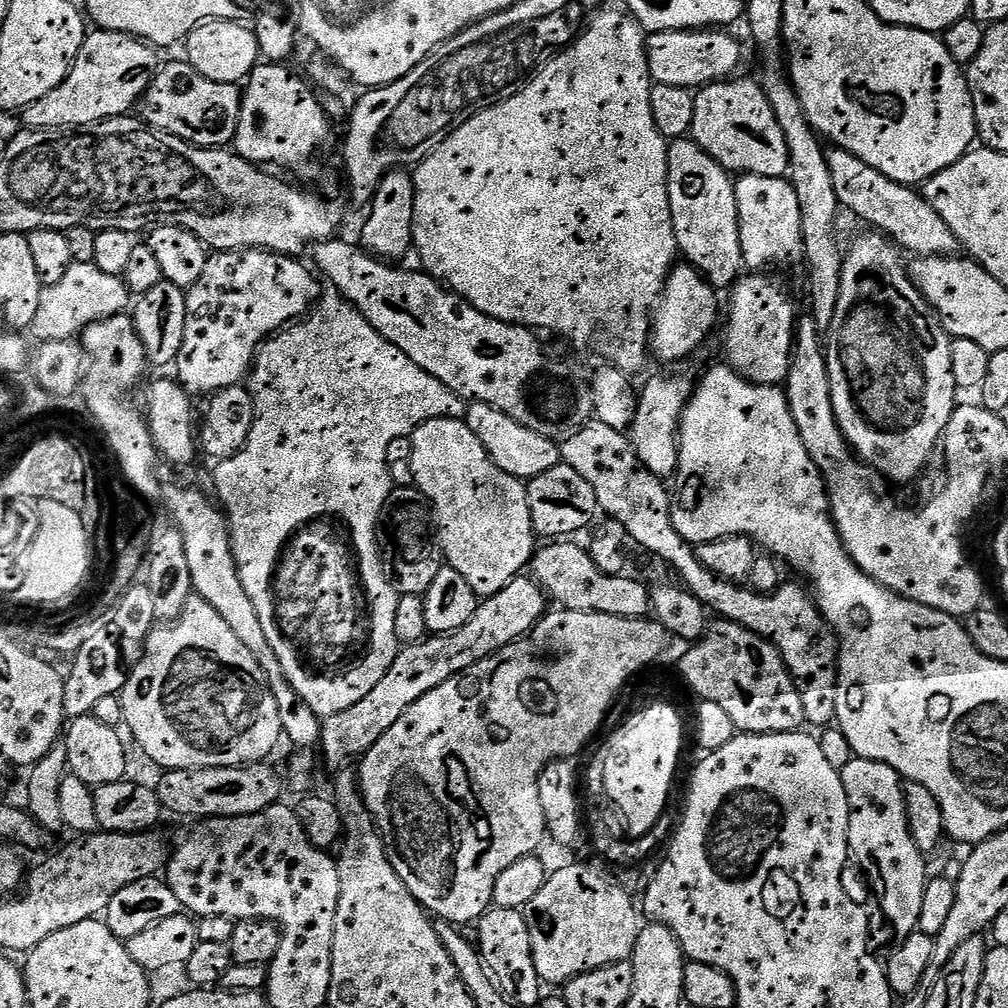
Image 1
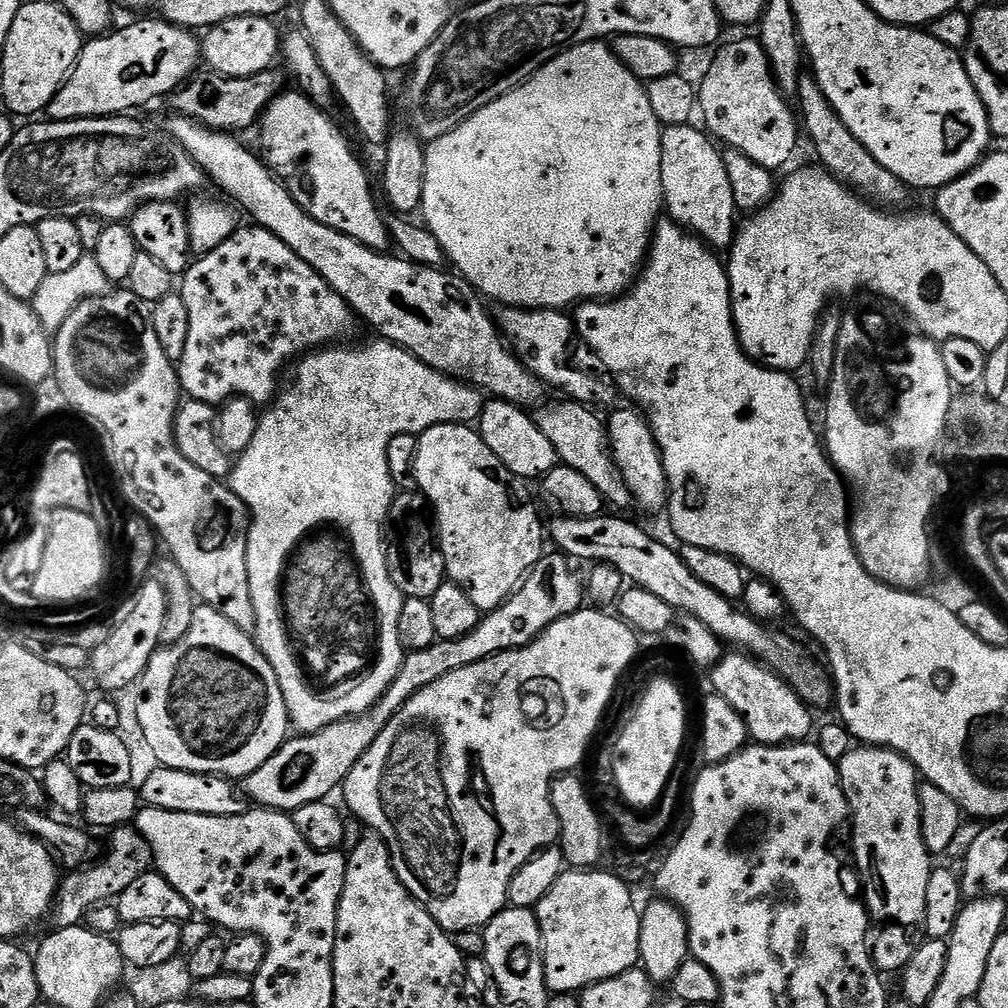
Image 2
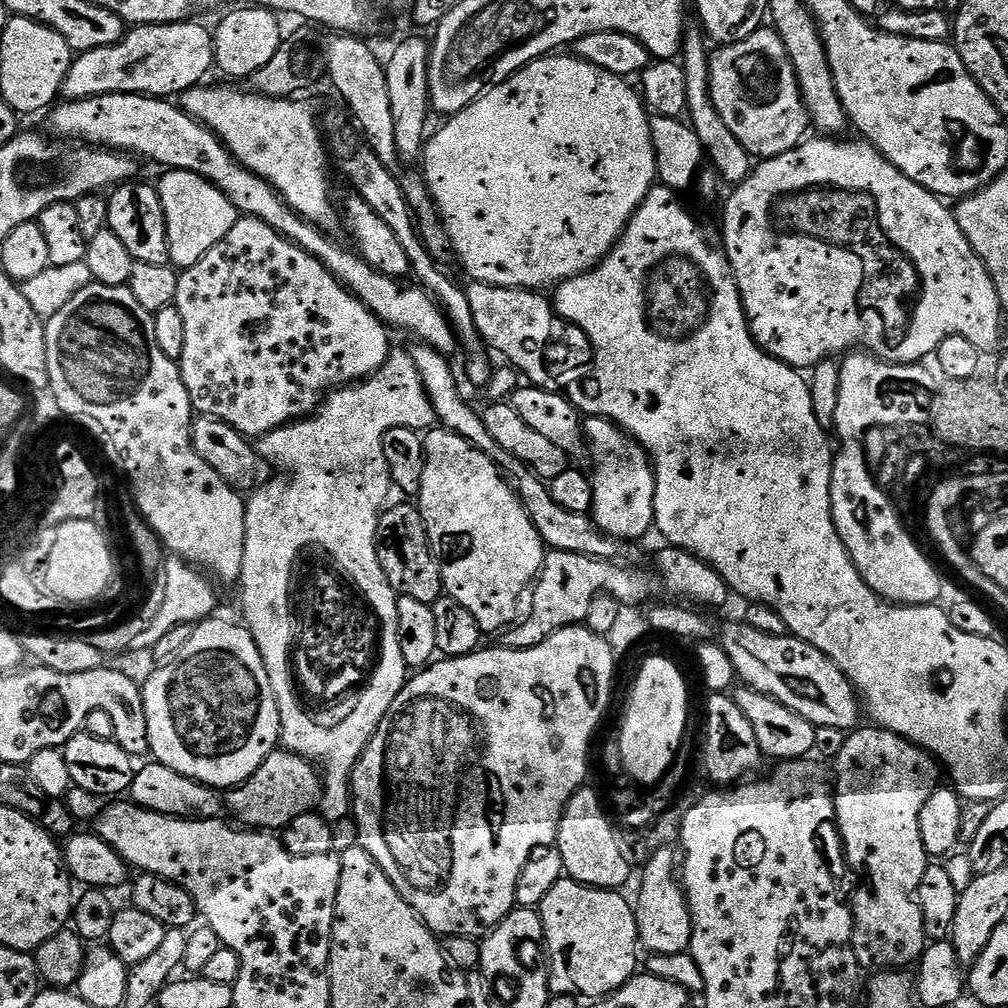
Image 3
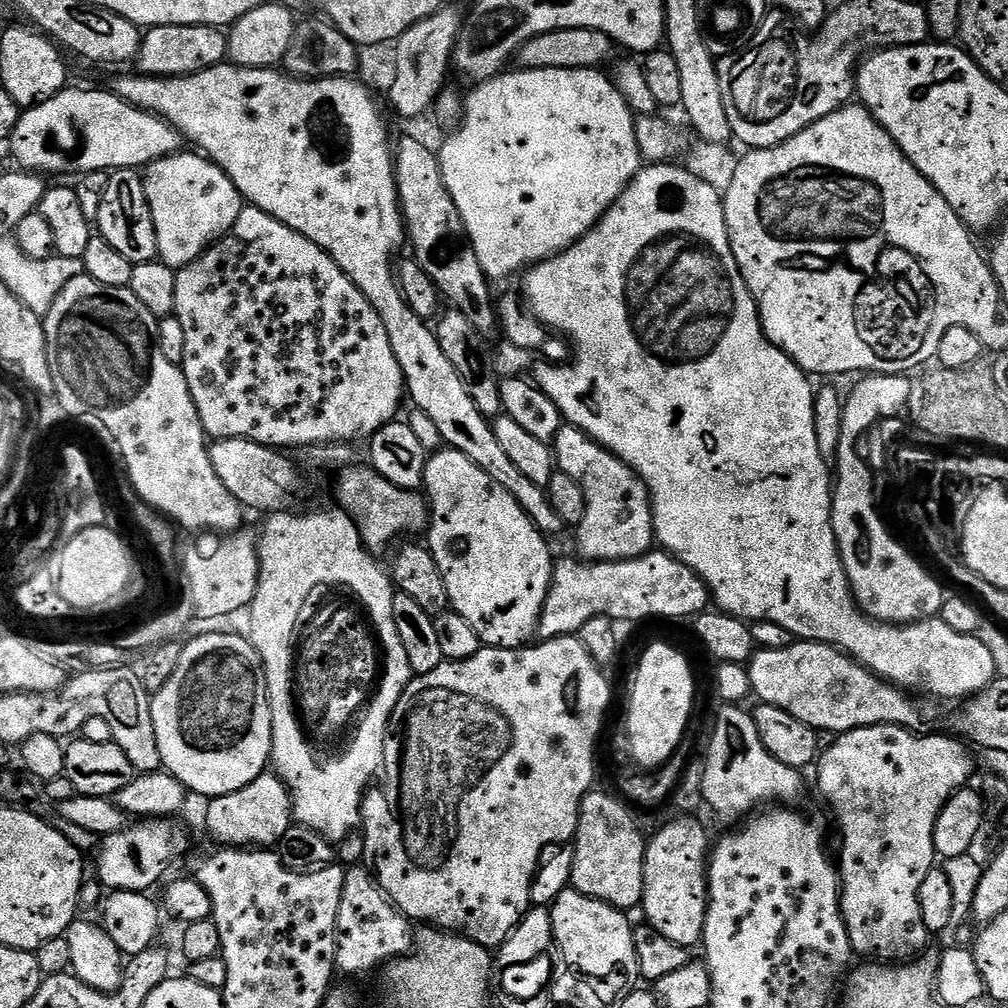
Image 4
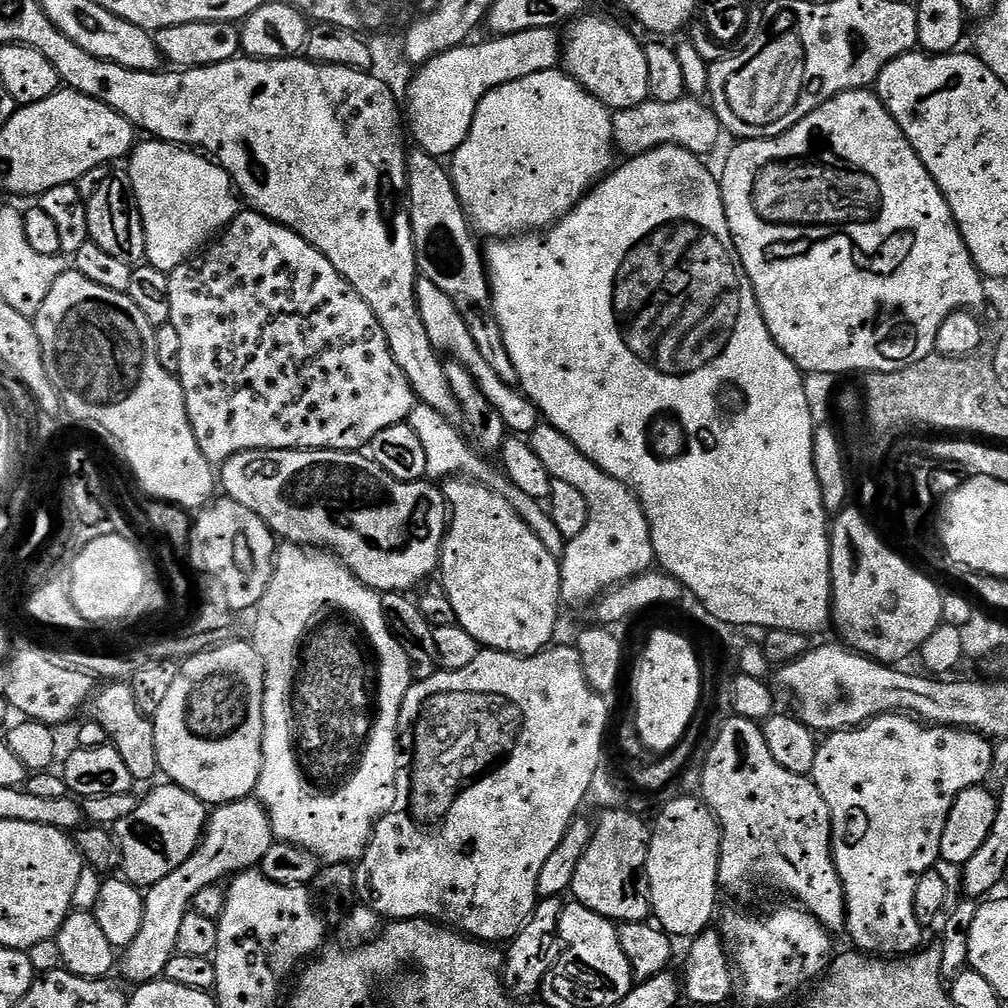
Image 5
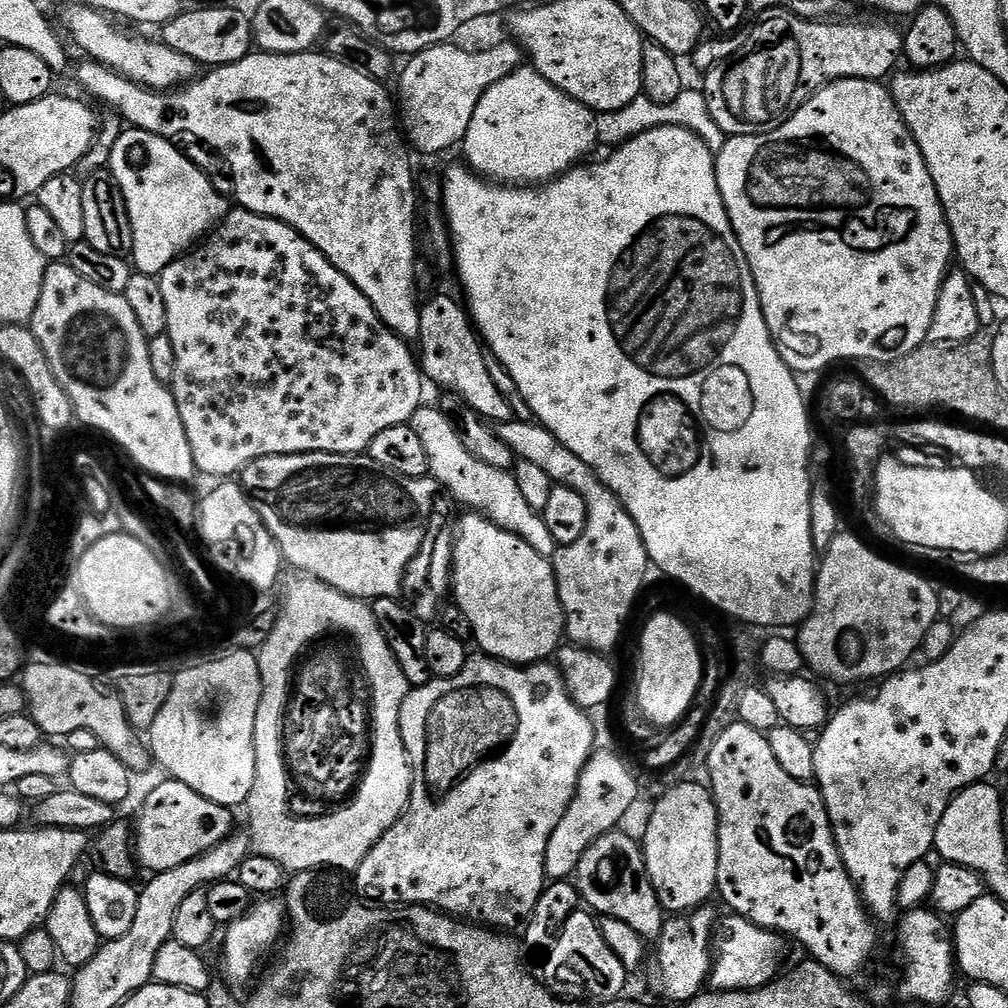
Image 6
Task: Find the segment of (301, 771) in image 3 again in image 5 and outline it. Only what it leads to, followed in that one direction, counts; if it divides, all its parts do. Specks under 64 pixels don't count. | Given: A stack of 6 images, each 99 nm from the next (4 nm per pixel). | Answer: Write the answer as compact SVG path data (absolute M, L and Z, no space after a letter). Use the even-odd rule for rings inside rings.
M259 799L232 800L229 804L213 807L208 818L208 826L204 830L204 838L194 850L194 854L190 854L190 858L186 858L186 862L182 862L182 866L178 866L178 870L166 874L166 878L162 878L162 882L147 889L142 914L142 930L138 934L138 938L134 938L134 942L130 942L130 946L123 949L122 952L122 968L124 964L125 978L133 980L133 985L136 986L147 984L149 980L161 979L166 970L166 962L170 962L170 958L177 955L178 930L181 928L182 918L190 910L190 905L198 894L198 890L211 884L220 884L223 876L231 878L241 872L255 869L262 862L262 858L266 858L266 850L270 850L273 842L272 823Z

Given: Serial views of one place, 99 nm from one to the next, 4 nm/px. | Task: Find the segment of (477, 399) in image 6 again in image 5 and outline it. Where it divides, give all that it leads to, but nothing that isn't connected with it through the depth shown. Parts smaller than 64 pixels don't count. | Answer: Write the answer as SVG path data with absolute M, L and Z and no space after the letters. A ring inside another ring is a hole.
M420 278L416 281L416 305L418 314L422 314L422 326L426 326L426 335L429 336L436 351L445 357L455 358L459 364L466 366L466 370L470 370L474 382L478 384L478 390L486 396L486 402L490 402L490 406L498 410L502 422L506 422L509 433L531 434L538 423L535 404L519 387L502 382L502 378L498 378L498 374L494 374L492 367L482 359L482 353L478 351L474 337L466 327L466 321L462 319L462 314L458 314L454 302L450 302L448 295L442 294L442 290L434 286L434 282Z

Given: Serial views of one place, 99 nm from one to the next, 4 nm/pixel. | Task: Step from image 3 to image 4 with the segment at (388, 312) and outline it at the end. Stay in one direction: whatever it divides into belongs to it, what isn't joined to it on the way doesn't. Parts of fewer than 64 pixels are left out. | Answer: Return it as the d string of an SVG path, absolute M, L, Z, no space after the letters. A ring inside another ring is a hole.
M65 87L54 98L21 111L10 147L23 171L64 178L67 172L100 172L103 168L144 170L155 160L181 151L180 133L160 116L128 104L111 90L87 92L72 87Z

